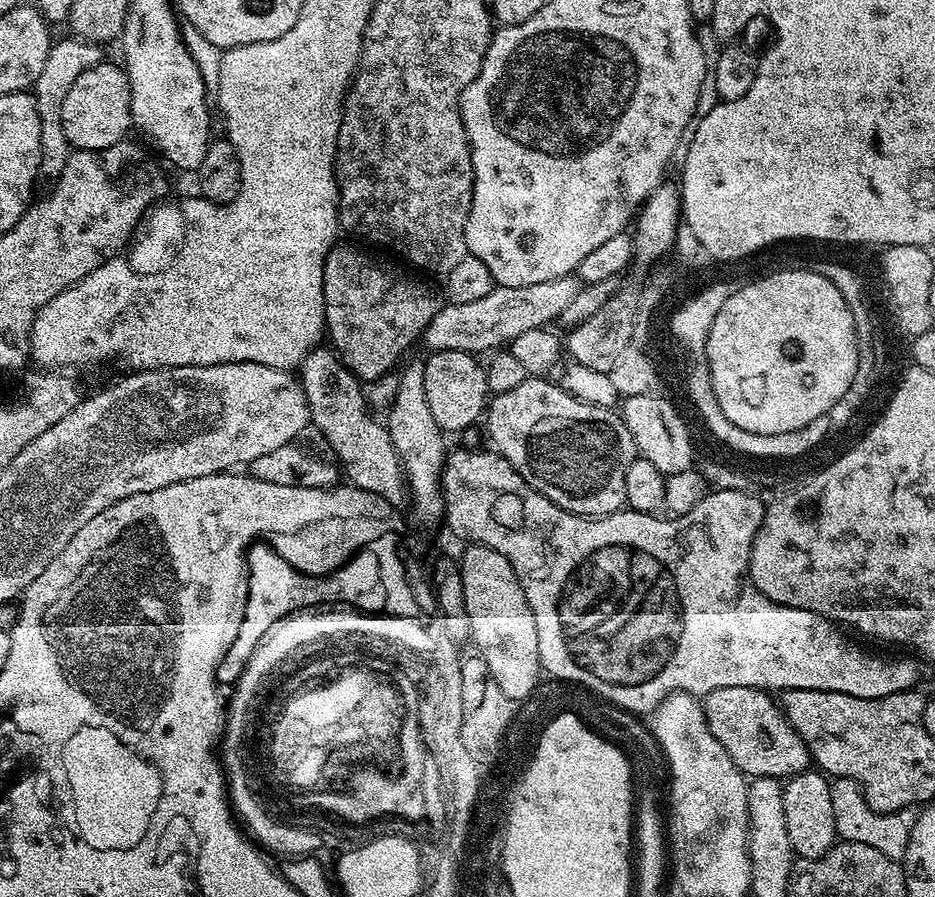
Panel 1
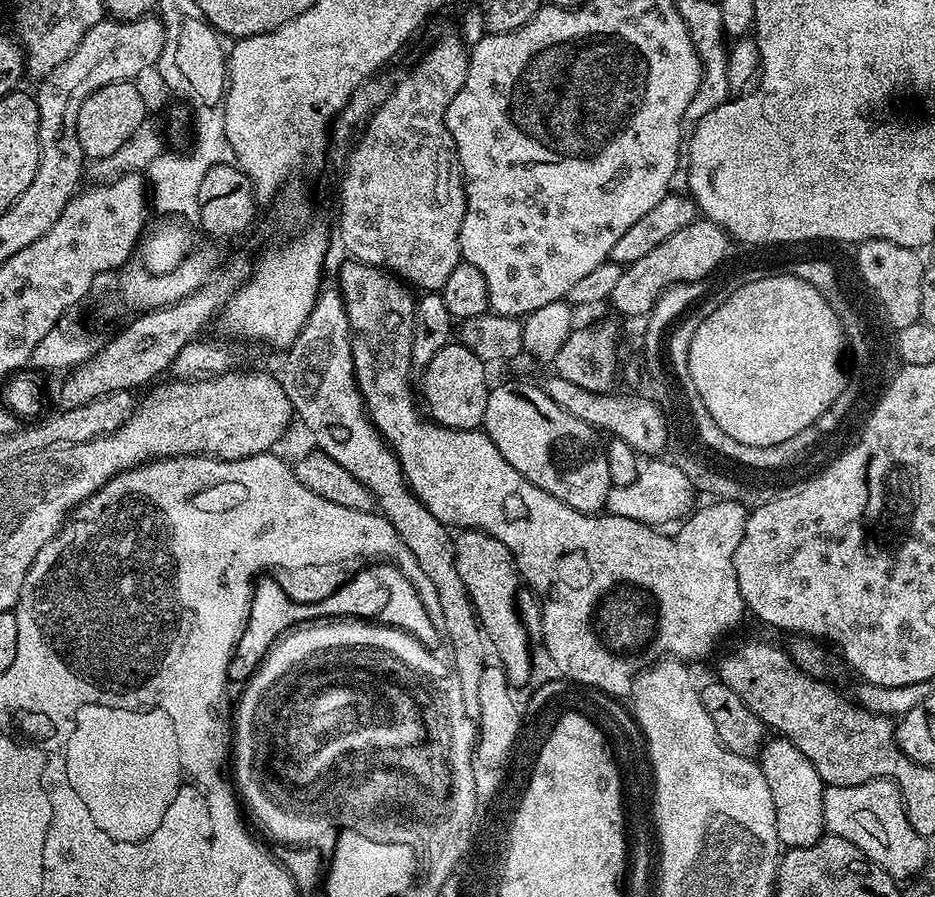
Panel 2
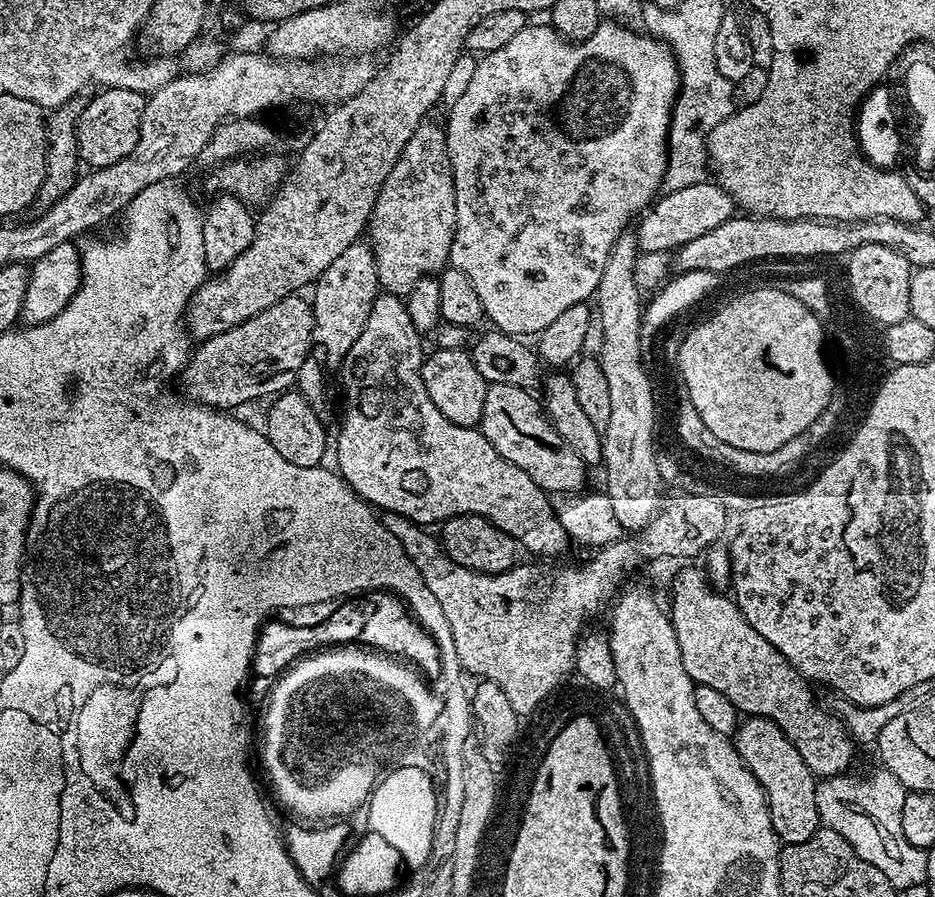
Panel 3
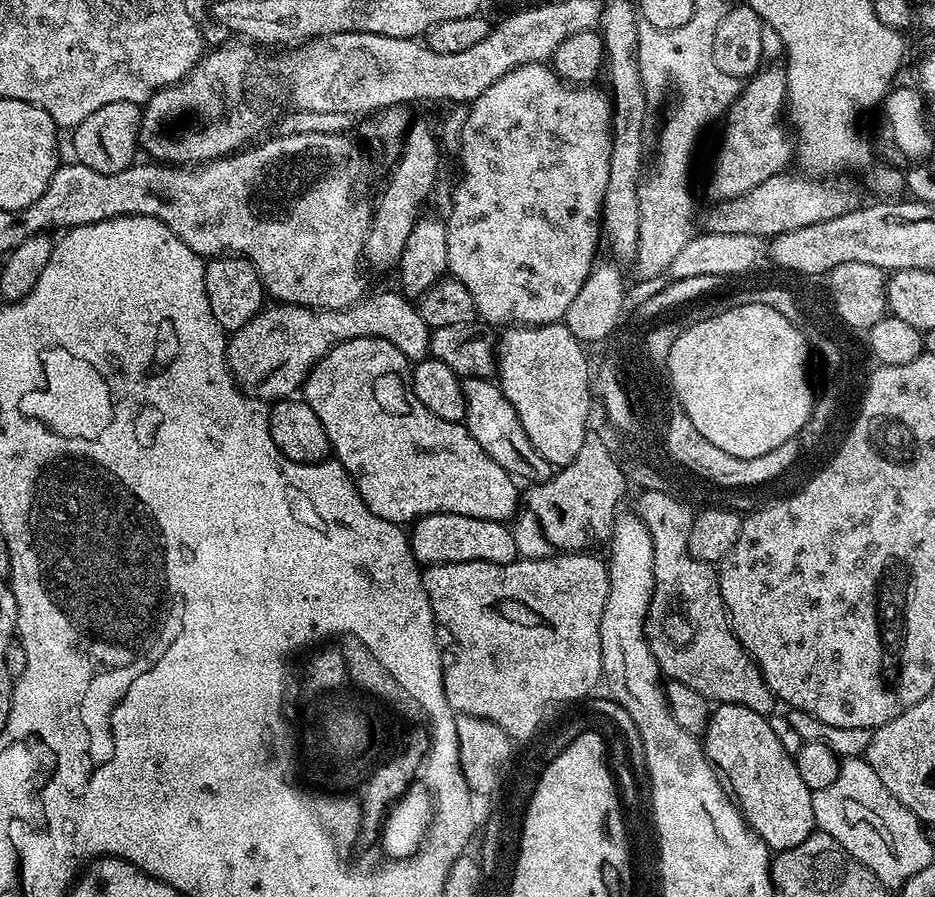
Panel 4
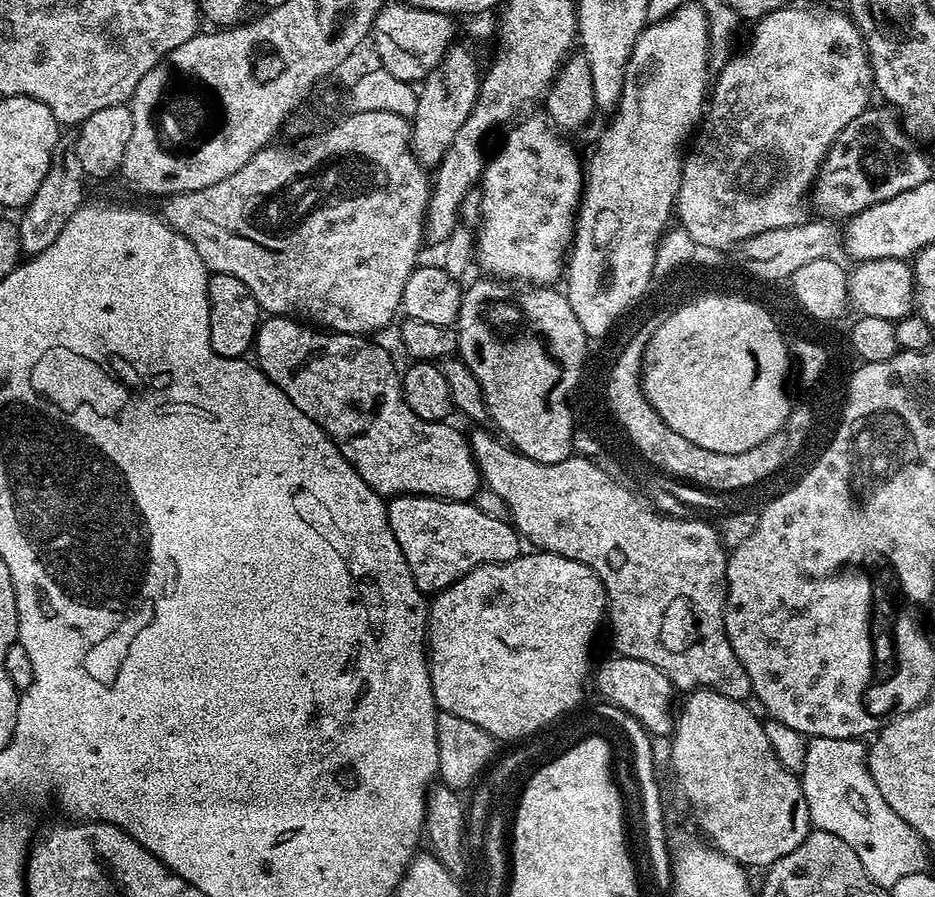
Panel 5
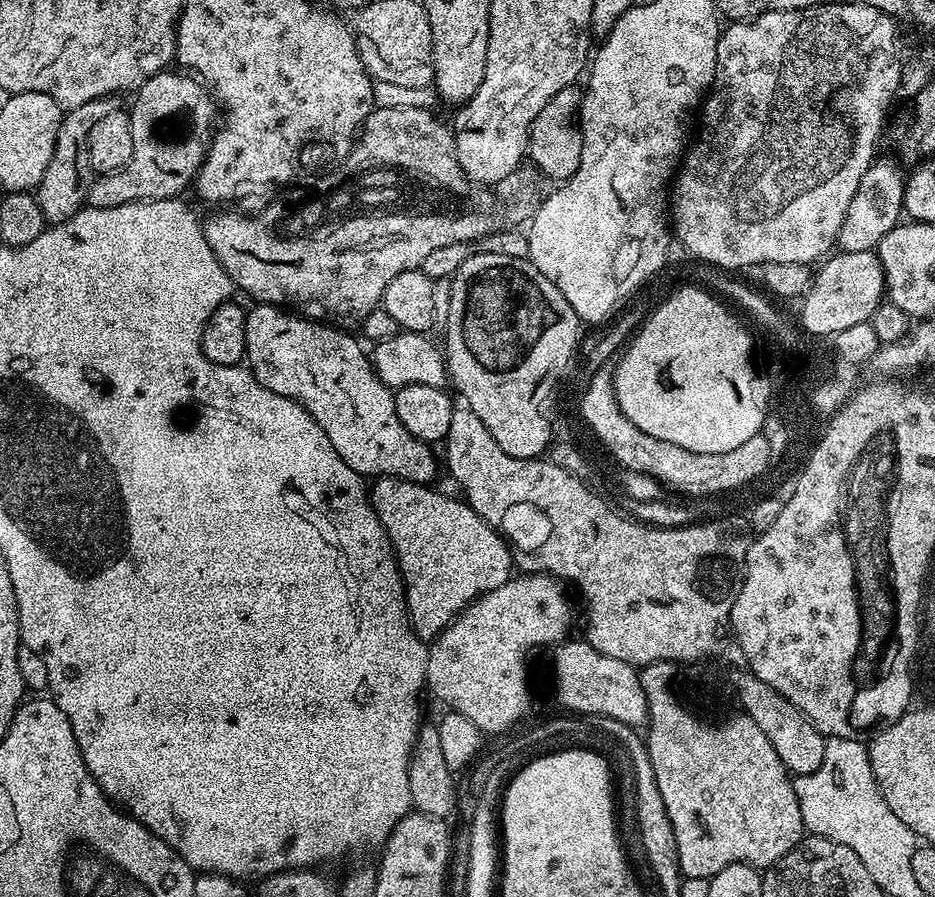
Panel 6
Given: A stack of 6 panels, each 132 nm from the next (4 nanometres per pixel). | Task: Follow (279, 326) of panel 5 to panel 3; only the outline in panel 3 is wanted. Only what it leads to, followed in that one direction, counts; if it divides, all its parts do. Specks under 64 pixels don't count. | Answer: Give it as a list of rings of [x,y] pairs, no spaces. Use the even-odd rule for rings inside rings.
[[[381,291],[372,304],[368,321],[358,342],[354,342],[354,346],[350,346],[346,357],[348,381],[344,384],[344,421],[341,422],[340,433],[336,436],[337,465],[335,464],[344,483],[373,509],[379,510],[381,513],[397,512],[421,526],[433,526],[432,524],[436,523],[439,525],[445,520],[452,520],[455,516],[481,516],[515,538],[521,549],[529,548],[530,551],[537,552],[540,556],[556,556],[559,552],[566,551],[568,544],[570,545],[570,537],[556,517],[549,493],[538,487],[534,478],[530,478],[530,474],[526,474],[526,470],[518,470],[518,466],[506,462],[506,458],[502,458],[502,454],[498,454],[498,450],[494,450],[494,446],[490,446],[490,442],[484,437],[484,433],[480,431],[479,427],[454,426],[454,422],[450,422],[446,418],[446,414],[442,414],[442,410],[438,410],[438,406],[434,406],[434,402],[430,402],[430,398],[426,394],[426,386],[420,377],[426,355],[426,348],[420,345],[420,340],[422,340],[422,333],[416,329],[414,322],[410,322],[407,303],[399,296]]]

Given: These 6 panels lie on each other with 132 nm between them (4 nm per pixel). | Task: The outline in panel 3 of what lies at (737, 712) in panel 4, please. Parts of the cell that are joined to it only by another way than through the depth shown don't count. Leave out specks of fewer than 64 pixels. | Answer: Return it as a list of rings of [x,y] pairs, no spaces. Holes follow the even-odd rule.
[[[749,716],[737,727],[734,733],[734,743],[736,753],[744,759],[744,765],[754,774],[754,778],[758,778],[758,782],[764,788],[764,793],[768,796],[770,818],[774,822],[774,830],[780,841],[784,844],[806,842],[806,838],[813,836],[817,828],[821,827],[818,806],[816,805],[818,780],[812,775],[806,762],[802,762],[802,754],[798,754],[794,742],[790,742],[788,735],[773,720],[767,720],[761,716]]]

